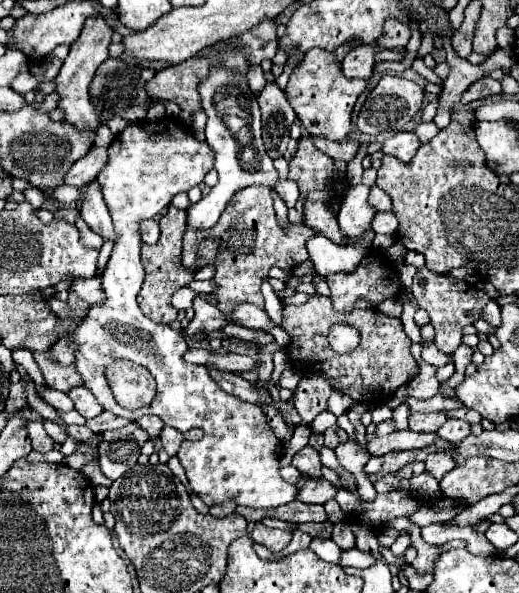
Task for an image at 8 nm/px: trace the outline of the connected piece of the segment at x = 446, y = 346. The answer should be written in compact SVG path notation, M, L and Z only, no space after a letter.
M427 267L417 269L417 273L413 277L411 293L413 293L415 301L419 303L419 307L429 313L431 325L435 327L435 345L443 353L453 353L461 345L463 327L479 321L483 307L491 301L491 297L483 289L479 289L467 281L455 279L451 275L437 275L437 273L429 271Z

